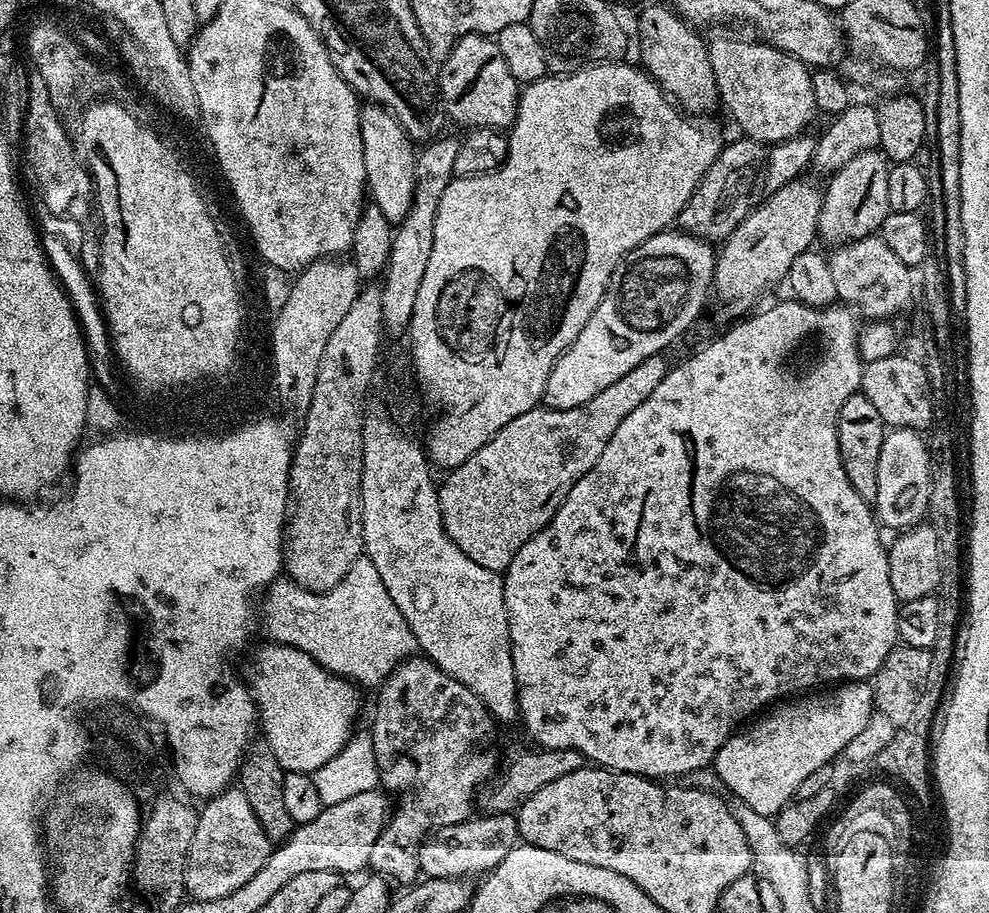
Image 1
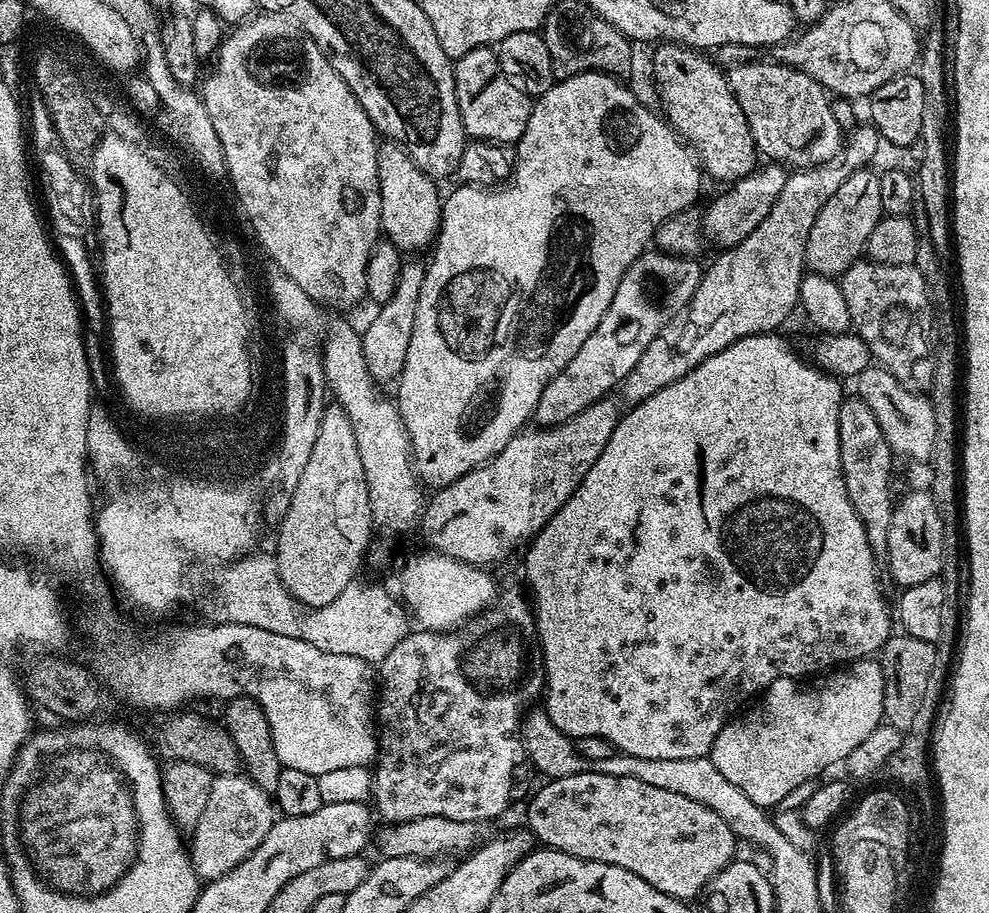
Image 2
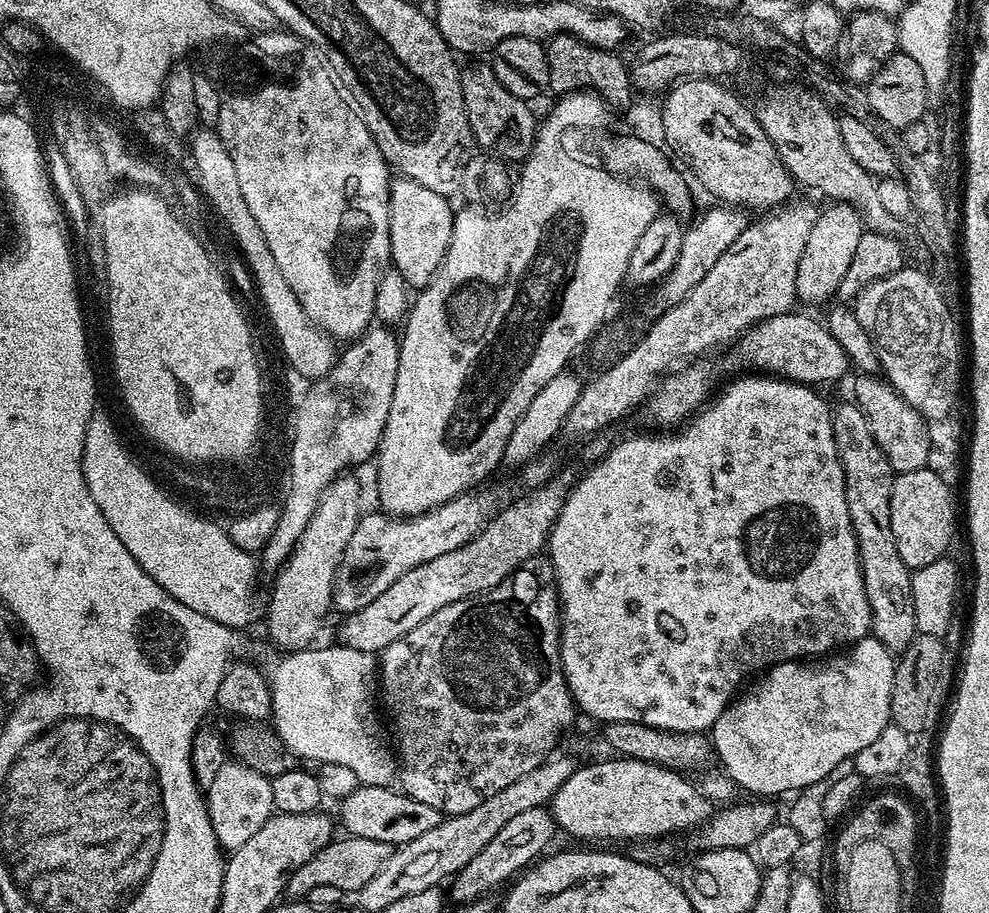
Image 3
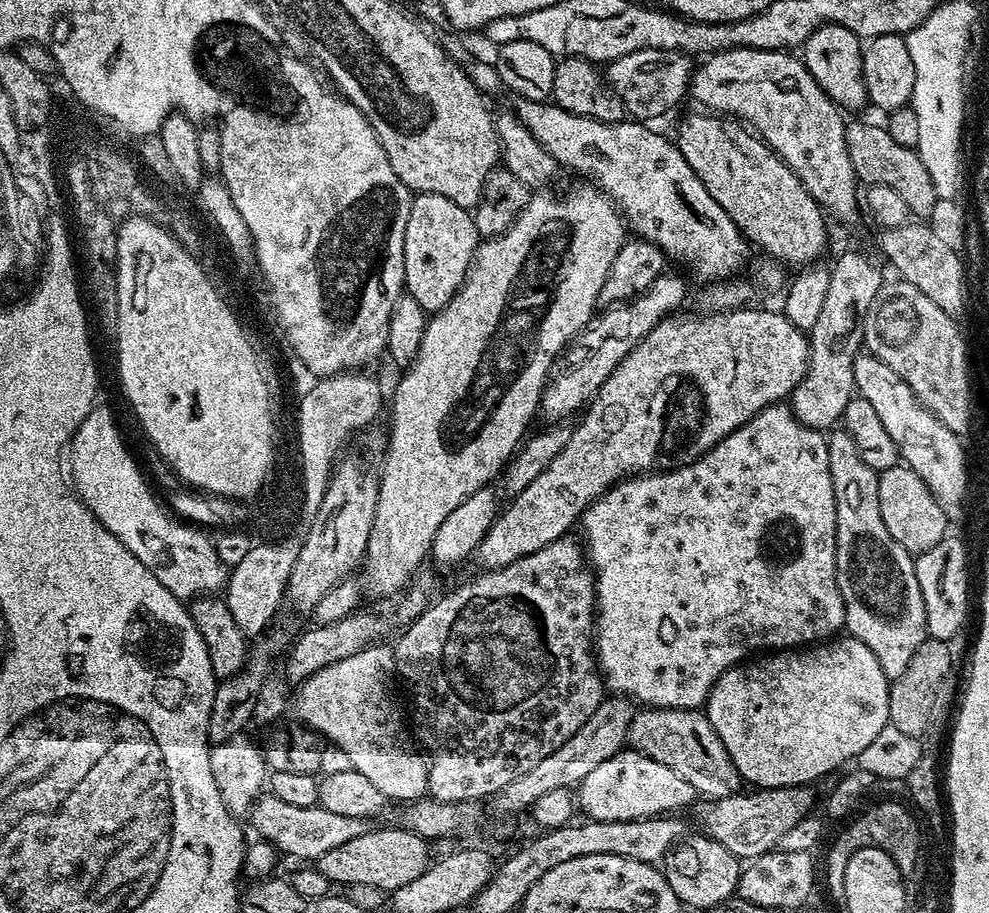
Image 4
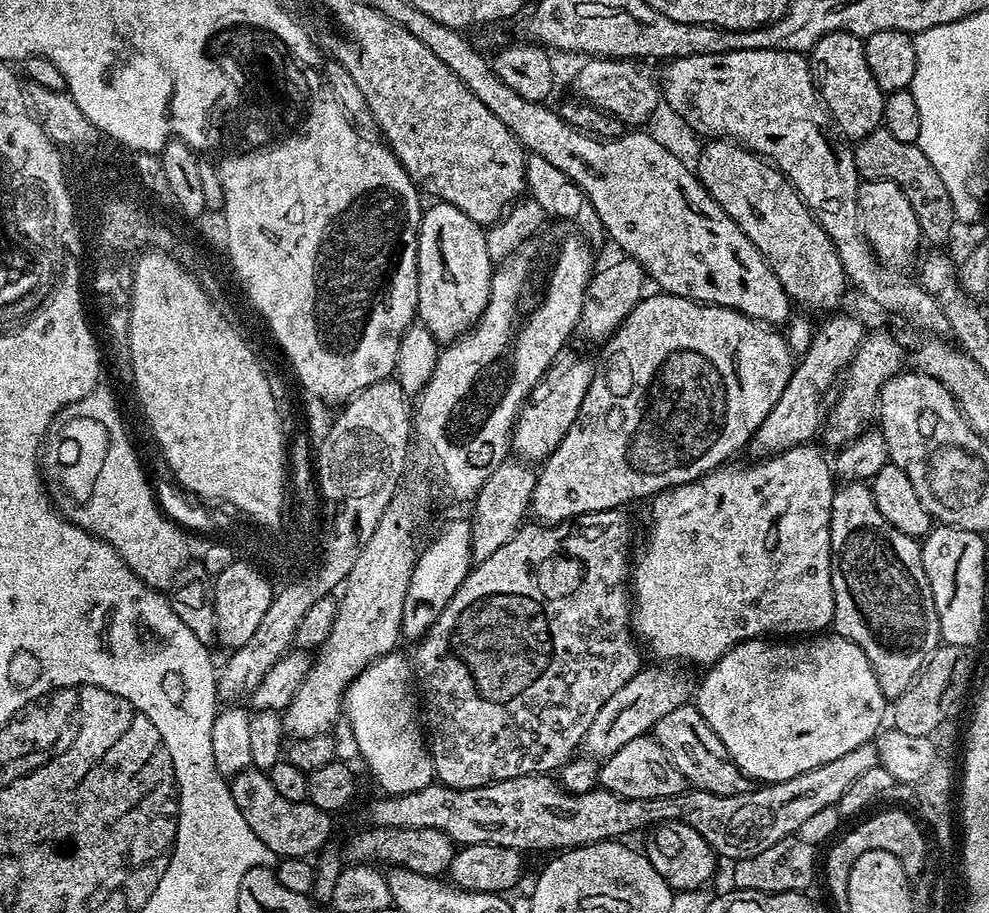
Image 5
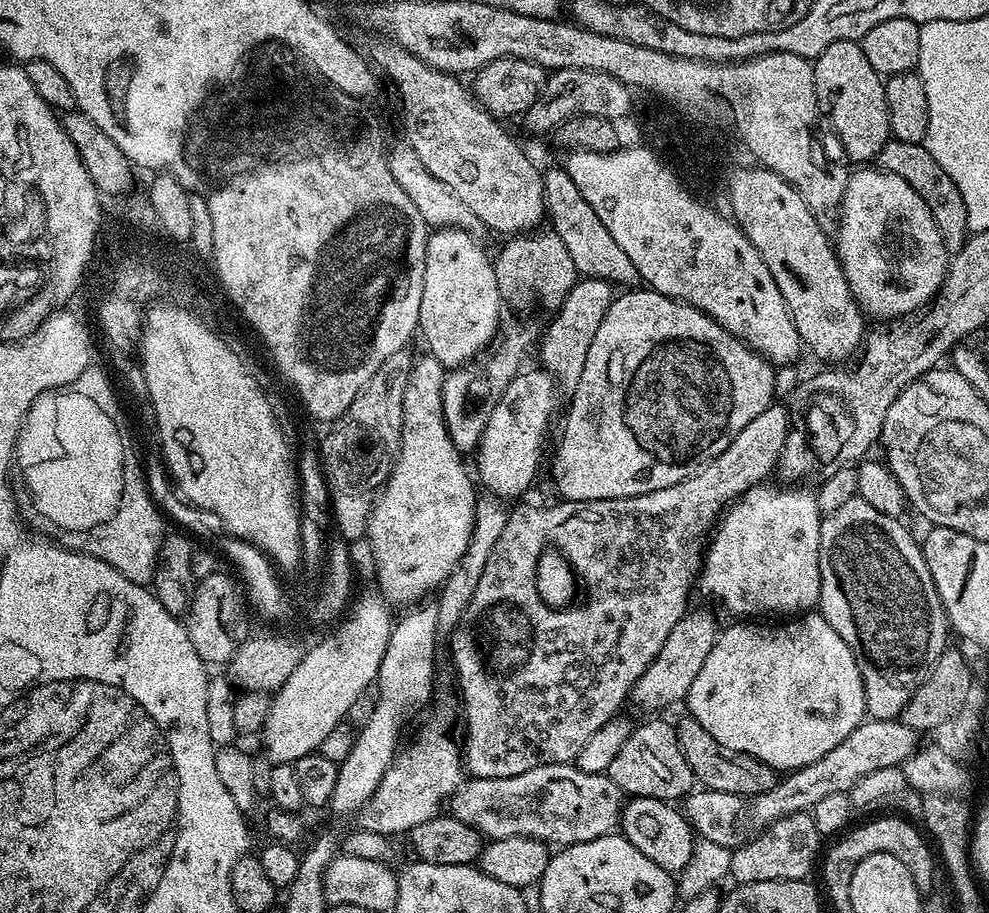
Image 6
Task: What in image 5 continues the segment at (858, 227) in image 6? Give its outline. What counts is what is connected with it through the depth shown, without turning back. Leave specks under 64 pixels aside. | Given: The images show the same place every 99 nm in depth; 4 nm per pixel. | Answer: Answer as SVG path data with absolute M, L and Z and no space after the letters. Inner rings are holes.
M864 180L856 193L864 237L877 260L888 264L904 264L922 244L918 214L906 194L892 180Z

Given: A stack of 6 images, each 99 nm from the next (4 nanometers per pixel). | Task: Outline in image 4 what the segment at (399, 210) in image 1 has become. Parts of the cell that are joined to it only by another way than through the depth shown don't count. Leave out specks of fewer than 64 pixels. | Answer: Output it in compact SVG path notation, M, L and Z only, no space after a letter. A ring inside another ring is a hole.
M421 192L413 199L410 218L406 222L404 286L407 295L418 298L418 306L422 306L425 314L444 308L446 302L454 298L481 240L473 213L458 206L458 202L429 192Z

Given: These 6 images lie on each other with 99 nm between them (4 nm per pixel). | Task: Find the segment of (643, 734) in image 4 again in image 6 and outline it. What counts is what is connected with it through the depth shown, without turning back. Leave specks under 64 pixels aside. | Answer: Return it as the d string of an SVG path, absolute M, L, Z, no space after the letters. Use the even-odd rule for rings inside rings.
M684 718L678 724L678 735L680 738L680 749L690 766L693 777L700 780L705 789L714 792L725 792L726 794L738 794L739 796L753 796L754 794L766 794L778 783L777 769L771 768L766 762L754 758L750 754L731 752L726 746L714 742L702 726L691 718Z

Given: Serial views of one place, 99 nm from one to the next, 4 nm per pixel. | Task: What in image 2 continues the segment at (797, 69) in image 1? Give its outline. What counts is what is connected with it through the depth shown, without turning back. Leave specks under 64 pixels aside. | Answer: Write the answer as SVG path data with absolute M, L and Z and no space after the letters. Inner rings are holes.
M757 58L746 64L737 64L727 69L728 85L738 98L738 106L742 106L742 114L746 114L746 122L750 126L750 134L756 143L757 153L761 157L777 164L783 164L792 170L813 168L829 160L840 151L842 129L834 118L832 100L823 86L814 82L806 74L785 64L777 64L771 59Z

